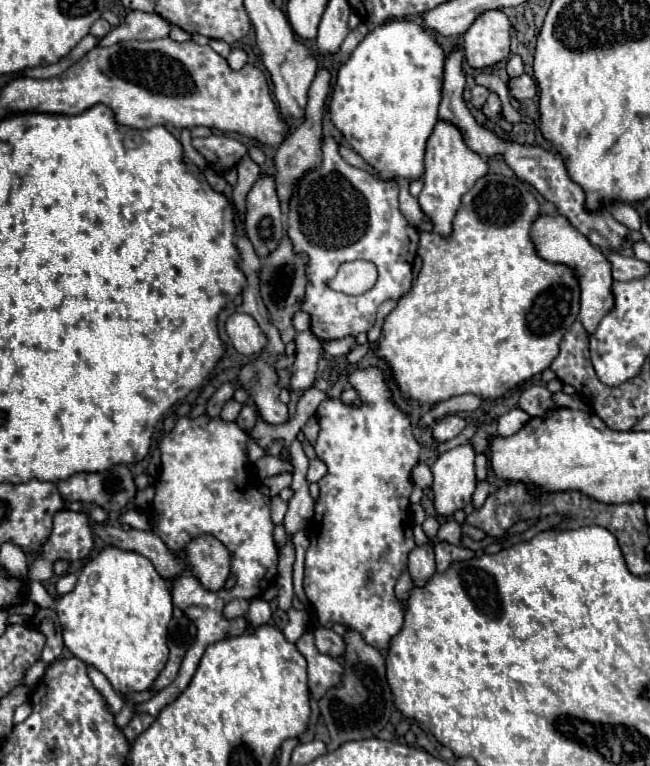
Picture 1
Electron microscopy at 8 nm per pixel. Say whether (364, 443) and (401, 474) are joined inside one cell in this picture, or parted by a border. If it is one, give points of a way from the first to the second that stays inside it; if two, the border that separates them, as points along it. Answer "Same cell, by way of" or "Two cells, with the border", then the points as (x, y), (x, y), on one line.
Same cell, by way of (387, 464)

